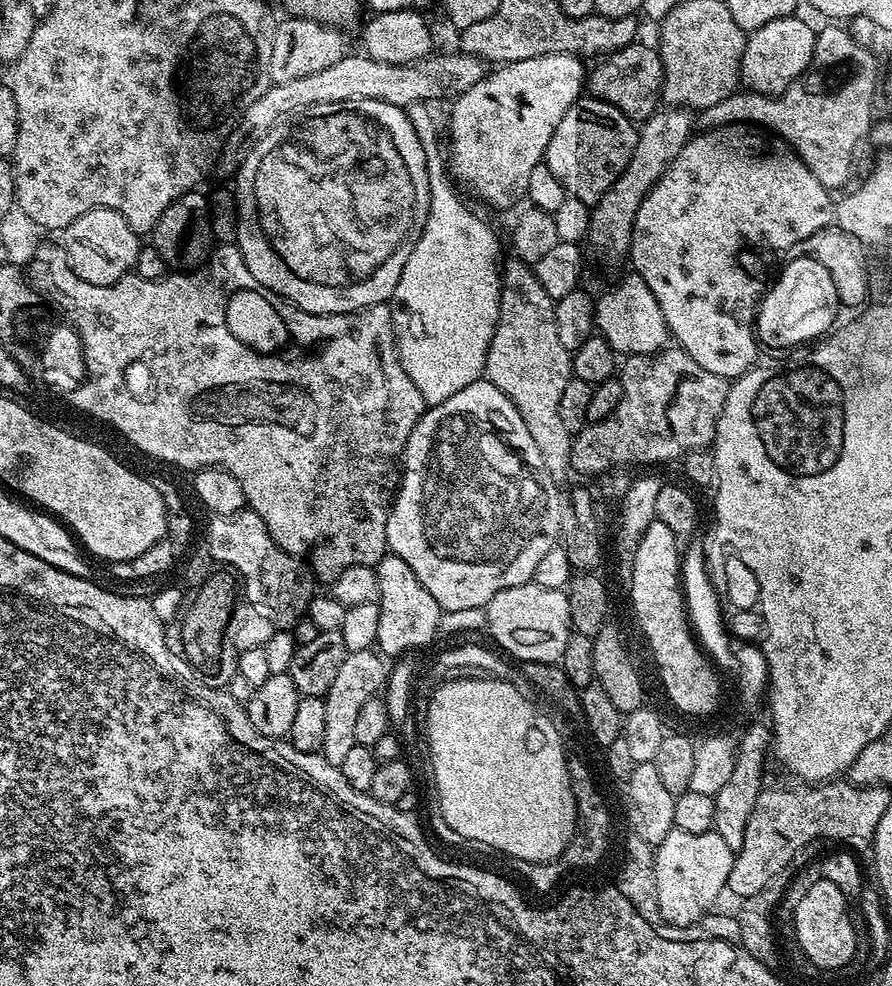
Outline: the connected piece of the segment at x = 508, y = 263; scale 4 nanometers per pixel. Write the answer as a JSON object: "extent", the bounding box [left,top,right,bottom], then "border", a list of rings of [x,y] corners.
{"extent":[484,258,573,482],"border":[[[519,258],[505,259],[502,264],[500,281],[500,313],[494,330],[494,338],[488,347],[484,376],[502,394],[506,394],[514,402],[518,414],[522,414],[522,422],[526,422],[526,430],[530,430],[530,438],[534,438],[534,446],[538,446],[538,454],[542,454],[542,462],[550,474],[550,478],[563,482],[570,476],[568,458],[572,453],[573,433],[562,426],[562,414],[558,414],[558,406],[562,402],[562,390],[566,390],[566,382],[573,380],[572,352],[558,339],[558,326],[554,323],[556,301],[549,298],[546,290],[542,290],[542,282],[538,282],[533,265],[525,264]]]}

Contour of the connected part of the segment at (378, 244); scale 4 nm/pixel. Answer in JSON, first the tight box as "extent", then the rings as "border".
{"extent":[234,100,430,316],"border":[[[351,100],[310,106],[302,112],[289,116],[287,120],[281,120],[278,126],[271,128],[254,146],[254,150],[250,150],[250,154],[244,159],[244,165],[235,173],[234,179],[236,179],[234,195],[239,208],[238,247],[250,274],[254,274],[254,278],[258,278],[262,286],[274,290],[279,296],[283,296],[292,304],[297,304],[302,310],[323,316],[358,312],[361,308],[382,304],[395,297],[398,278],[402,278],[406,258],[414,254],[414,246],[418,246],[430,210],[430,182],[426,154],[405,109],[381,100]]]}

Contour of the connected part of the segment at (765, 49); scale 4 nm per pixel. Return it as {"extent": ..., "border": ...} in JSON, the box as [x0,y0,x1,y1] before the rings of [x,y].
{"extent":[740,14,816,94],"border":[[[793,14],[783,16],[774,22],[766,22],[757,32],[751,33],[744,41],[744,53],[740,63],[740,79],[745,89],[753,92],[767,92],[769,94],[779,94],[785,92],[790,86],[790,82],[797,76],[804,75],[812,67],[812,55],[816,49],[815,27],[811,28],[804,20],[799,20],[799,15]]]}

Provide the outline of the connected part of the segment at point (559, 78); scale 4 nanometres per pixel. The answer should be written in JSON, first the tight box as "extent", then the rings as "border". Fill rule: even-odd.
{"extent":[446,54,586,208],"border":[[[546,54],[538,58],[526,58],[489,71],[482,82],[470,86],[452,103],[452,157],[446,160],[450,176],[457,185],[469,188],[480,200],[492,208],[508,208],[525,199],[530,173],[544,159],[544,151],[558,130],[558,122],[566,110],[581,99],[586,88],[586,64],[578,56],[570,54]]]}

